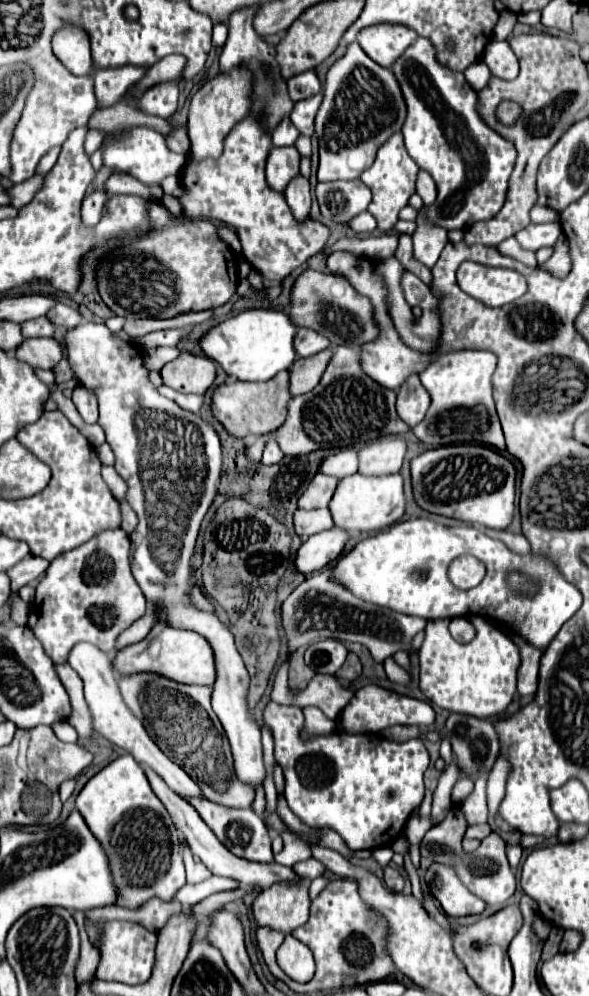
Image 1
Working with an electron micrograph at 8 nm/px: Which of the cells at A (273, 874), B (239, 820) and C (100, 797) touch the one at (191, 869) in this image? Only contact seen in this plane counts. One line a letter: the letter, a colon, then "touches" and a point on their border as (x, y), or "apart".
A: touches (195, 856)
B: apart
C: touches (183, 860)

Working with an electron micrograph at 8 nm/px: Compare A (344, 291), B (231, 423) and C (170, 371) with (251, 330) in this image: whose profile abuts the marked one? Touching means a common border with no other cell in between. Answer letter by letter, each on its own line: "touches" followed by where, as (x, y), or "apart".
A: touches (291, 320)
B: touches (260, 381)
C: touches (210, 358)

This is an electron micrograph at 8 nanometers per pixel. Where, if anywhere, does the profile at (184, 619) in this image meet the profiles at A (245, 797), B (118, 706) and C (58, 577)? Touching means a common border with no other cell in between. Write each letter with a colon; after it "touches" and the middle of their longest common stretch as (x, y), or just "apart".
A: touches (228, 742)
B: apart
C: touches (131, 570)

